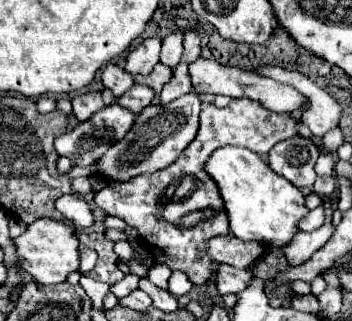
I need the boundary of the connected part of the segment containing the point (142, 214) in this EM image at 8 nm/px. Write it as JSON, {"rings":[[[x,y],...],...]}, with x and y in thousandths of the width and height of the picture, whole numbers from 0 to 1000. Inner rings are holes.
{"rings":[[[665,305],[642,336],[580,324],[563,417],[494,511],[426,548],[392,548],[364,567],[307,567],[295,592],[273,598],[267,623],[295,660],[347,679],[369,710],[392,717],[443,822],[528,847],[545,885],[580,885],[602,860],[614,822],[591,791],[574,810],[557,804],[563,760],[585,760],[597,741],[653,723],[625,598],[608,561],[574,530],[585,492],[642,449],[699,455],[727,480],[761,480],[778,449],[835,417],[847,417],[847,405],[824,355],[778,355],[705,305]]]}

